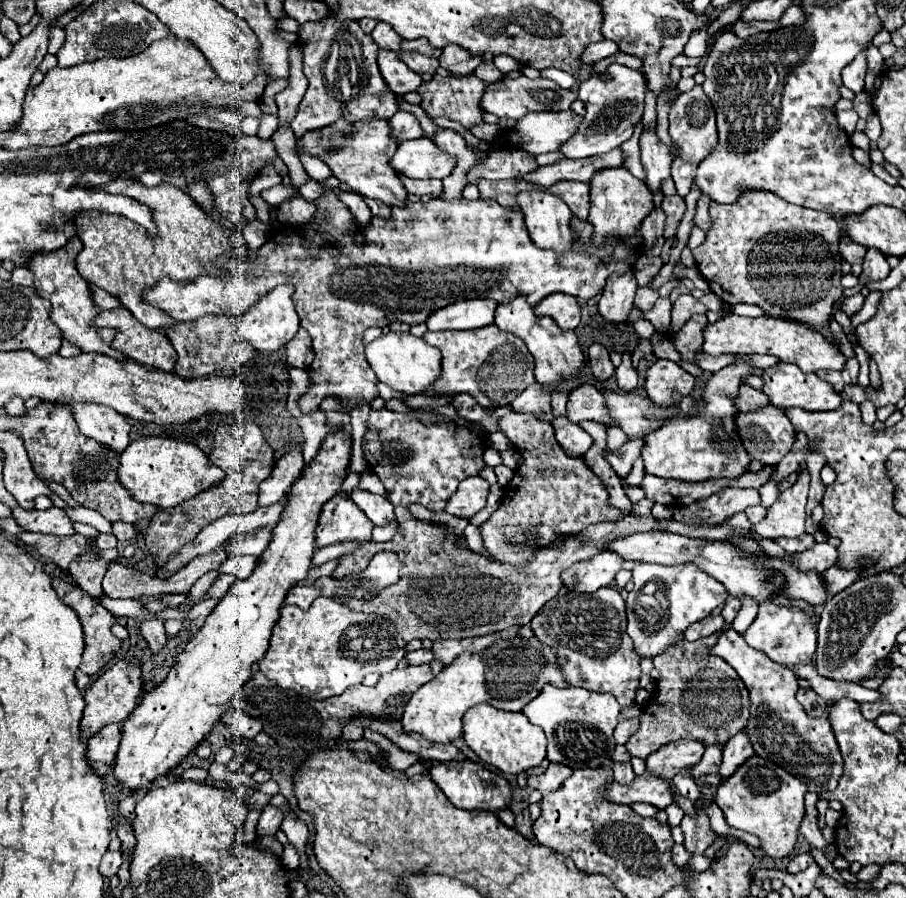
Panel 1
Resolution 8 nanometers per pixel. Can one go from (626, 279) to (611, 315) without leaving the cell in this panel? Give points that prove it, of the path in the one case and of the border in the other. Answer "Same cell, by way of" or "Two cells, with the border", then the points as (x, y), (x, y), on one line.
Same cell, by way of (612, 314)

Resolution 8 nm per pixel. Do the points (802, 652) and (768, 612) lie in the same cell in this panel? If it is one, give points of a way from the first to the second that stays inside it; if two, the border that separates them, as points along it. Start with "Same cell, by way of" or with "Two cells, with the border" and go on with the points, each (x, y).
Same cell, by way of (785, 634)

